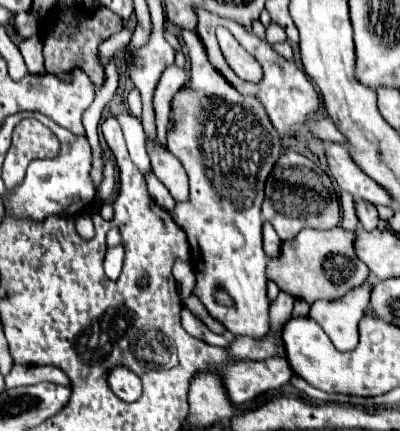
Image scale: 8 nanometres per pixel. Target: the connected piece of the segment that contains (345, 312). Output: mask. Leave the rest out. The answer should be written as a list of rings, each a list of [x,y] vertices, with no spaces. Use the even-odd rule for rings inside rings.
[[[370,283],[346,293],[336,301],[316,301],[310,307],[310,319],[314,319],[330,337],[338,351],[352,351],[358,345],[358,321],[368,307]]]

